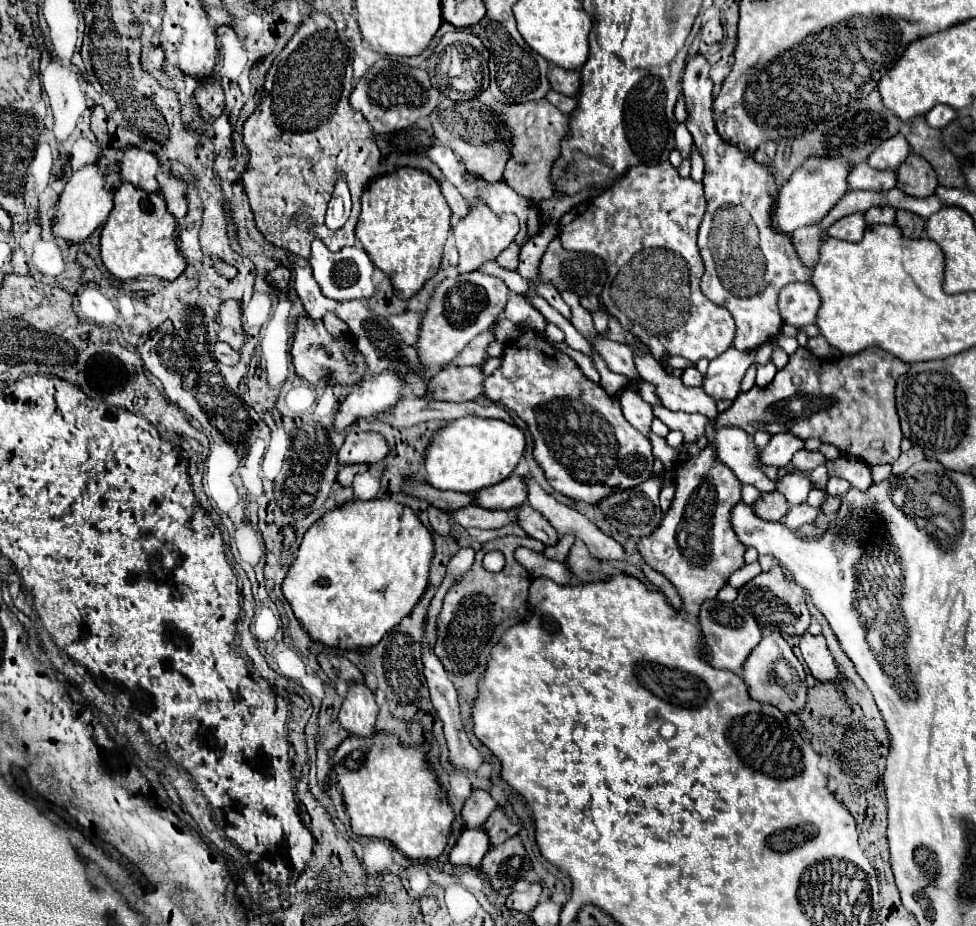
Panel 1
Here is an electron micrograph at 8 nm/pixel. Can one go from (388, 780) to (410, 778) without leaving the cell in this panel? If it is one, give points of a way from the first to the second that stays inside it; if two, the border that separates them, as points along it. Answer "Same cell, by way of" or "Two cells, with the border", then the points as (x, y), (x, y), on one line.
Same cell, by way of (399, 779)

